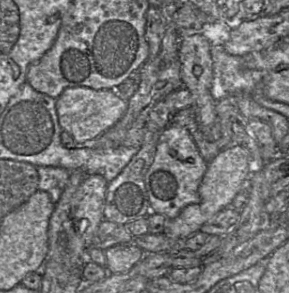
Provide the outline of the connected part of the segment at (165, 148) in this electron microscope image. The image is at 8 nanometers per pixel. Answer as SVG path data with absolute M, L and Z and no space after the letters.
M168 125L159 137L154 160L145 174L150 211L174 219L186 206L200 203L199 186L207 166L189 131L179 125Z

